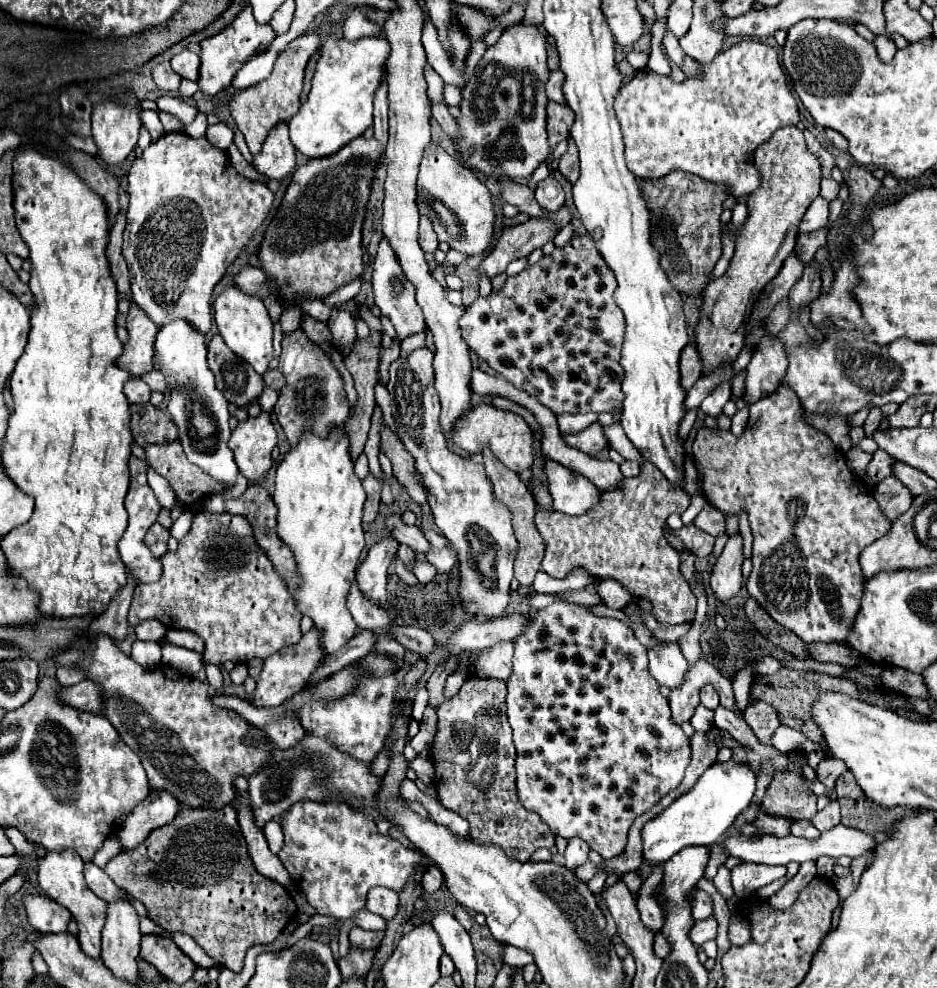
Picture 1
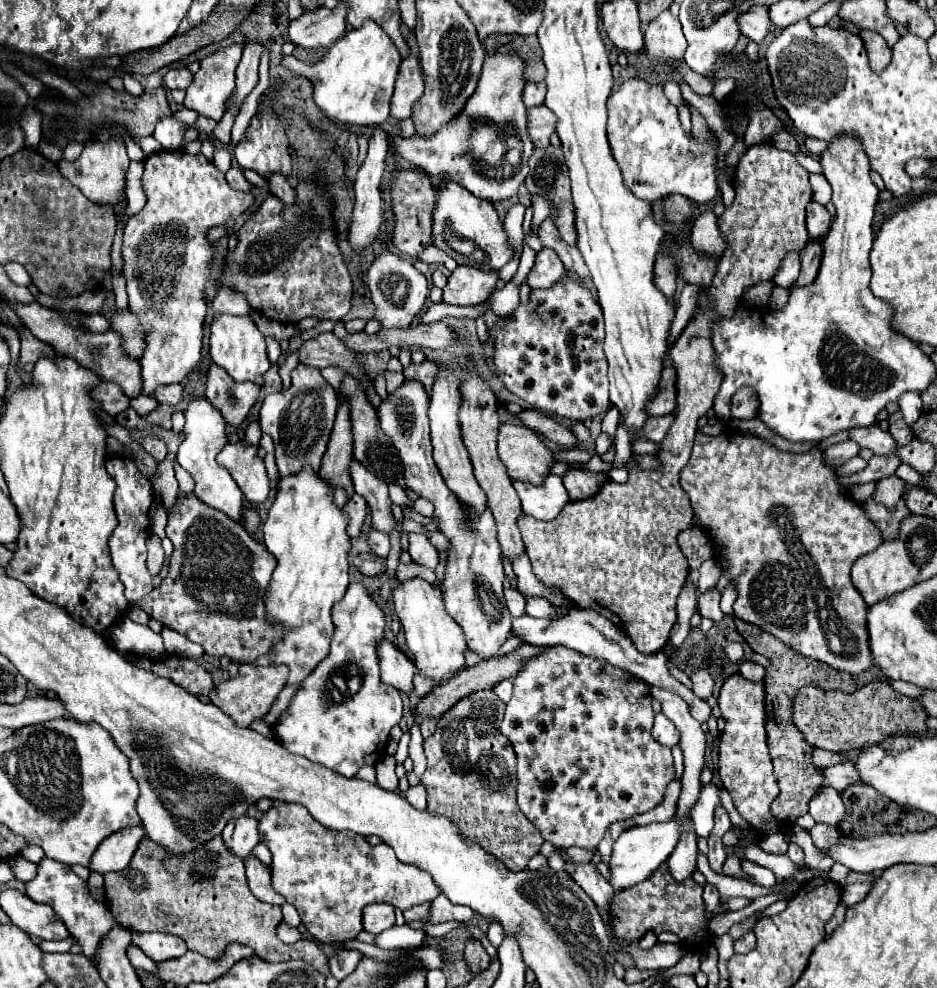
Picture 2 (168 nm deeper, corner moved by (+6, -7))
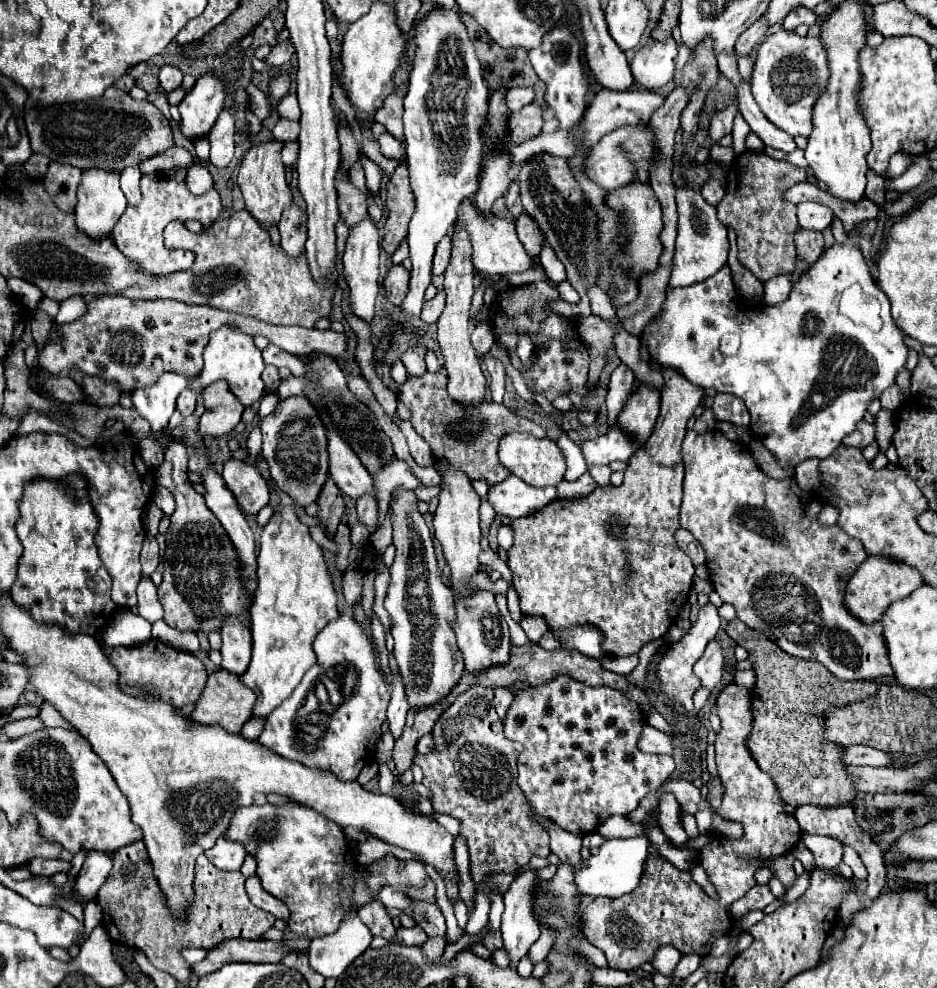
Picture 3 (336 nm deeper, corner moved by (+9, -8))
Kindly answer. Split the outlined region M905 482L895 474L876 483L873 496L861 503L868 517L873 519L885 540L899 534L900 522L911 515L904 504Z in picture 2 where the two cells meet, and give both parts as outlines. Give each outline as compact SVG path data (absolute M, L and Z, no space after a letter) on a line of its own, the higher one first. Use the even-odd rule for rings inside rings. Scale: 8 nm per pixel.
M895 474L885 479L880 479L876 483L876 489L873 493L875 503L894 511L899 506L899 502L904 496L905 482Z
M870 496L866 501L861 503L861 507L867 513L868 517L873 519L878 530L881 531L885 540L892 540L899 534L900 522L908 515L911 515L904 504L904 500L899 502L899 506L894 511L881 506L874 502L873 496Z

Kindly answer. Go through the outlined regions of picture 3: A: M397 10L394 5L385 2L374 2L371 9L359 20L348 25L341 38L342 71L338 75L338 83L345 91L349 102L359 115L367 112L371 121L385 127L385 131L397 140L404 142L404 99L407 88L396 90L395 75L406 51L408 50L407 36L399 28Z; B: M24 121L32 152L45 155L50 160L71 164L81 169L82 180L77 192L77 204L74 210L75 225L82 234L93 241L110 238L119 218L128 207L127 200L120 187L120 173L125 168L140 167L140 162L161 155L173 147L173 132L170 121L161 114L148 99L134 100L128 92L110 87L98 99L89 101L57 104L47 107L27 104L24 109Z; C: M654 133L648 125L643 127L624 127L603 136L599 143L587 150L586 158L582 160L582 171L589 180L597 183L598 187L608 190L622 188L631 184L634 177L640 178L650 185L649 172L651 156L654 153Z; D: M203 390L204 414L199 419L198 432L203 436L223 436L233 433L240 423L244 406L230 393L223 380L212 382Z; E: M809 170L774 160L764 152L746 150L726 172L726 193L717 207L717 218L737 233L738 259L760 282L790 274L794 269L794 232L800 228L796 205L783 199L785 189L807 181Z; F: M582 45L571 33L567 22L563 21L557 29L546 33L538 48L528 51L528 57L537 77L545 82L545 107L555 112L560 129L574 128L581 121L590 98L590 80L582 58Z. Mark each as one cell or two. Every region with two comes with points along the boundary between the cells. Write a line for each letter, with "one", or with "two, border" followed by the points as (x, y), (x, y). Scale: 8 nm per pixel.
A: two, border (395, 90), (382, 104), (370, 117)
B: two, border (82, 171), (97, 168), (99, 170), (114, 171), (119, 175)
C: one
D: one
E: one
F: one

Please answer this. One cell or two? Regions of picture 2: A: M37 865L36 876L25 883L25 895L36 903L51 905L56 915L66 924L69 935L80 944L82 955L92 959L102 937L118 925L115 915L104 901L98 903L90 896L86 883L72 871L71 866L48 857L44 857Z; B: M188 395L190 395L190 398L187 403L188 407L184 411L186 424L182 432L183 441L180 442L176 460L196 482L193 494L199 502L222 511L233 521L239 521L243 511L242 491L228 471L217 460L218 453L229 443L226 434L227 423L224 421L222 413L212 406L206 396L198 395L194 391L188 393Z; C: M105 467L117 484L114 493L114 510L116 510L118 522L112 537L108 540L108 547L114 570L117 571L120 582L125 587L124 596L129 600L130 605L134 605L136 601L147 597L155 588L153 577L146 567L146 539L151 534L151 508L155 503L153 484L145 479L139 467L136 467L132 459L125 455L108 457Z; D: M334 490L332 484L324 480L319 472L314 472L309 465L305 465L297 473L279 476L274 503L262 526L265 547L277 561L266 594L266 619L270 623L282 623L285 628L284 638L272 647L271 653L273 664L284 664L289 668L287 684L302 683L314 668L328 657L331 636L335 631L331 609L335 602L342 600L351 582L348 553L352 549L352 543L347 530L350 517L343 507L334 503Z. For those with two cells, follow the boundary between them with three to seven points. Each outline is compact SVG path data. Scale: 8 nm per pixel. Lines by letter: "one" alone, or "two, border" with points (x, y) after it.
A: one
B: one
C: one
D: one

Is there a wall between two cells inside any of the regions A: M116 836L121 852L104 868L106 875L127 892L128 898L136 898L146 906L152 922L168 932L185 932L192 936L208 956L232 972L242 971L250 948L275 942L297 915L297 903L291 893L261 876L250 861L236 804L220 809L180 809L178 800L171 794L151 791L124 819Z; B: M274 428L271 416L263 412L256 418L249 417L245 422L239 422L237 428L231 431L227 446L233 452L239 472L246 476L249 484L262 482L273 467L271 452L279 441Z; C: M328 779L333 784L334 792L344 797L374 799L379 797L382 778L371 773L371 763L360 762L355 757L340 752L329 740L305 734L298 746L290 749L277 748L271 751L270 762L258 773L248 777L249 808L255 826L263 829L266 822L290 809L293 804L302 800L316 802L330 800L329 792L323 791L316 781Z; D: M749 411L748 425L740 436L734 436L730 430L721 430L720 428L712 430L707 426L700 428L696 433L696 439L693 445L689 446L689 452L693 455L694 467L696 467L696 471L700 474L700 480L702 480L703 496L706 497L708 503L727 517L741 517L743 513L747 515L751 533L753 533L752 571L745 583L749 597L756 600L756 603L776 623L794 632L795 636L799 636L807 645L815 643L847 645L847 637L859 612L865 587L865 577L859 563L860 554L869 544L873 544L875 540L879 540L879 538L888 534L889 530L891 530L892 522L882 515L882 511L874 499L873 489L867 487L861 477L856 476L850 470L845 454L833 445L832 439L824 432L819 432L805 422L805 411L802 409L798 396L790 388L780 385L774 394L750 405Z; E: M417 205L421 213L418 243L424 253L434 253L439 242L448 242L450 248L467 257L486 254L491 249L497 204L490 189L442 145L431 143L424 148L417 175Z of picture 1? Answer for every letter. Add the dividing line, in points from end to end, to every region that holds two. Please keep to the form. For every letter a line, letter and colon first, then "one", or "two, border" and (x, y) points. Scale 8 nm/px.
A: two, border (181, 810), (168, 823), (156, 827), (132, 849), (121, 851)
B: one
C: one
D: one
E: two, border (421, 215), (423, 214), (429, 220), (439, 241)

